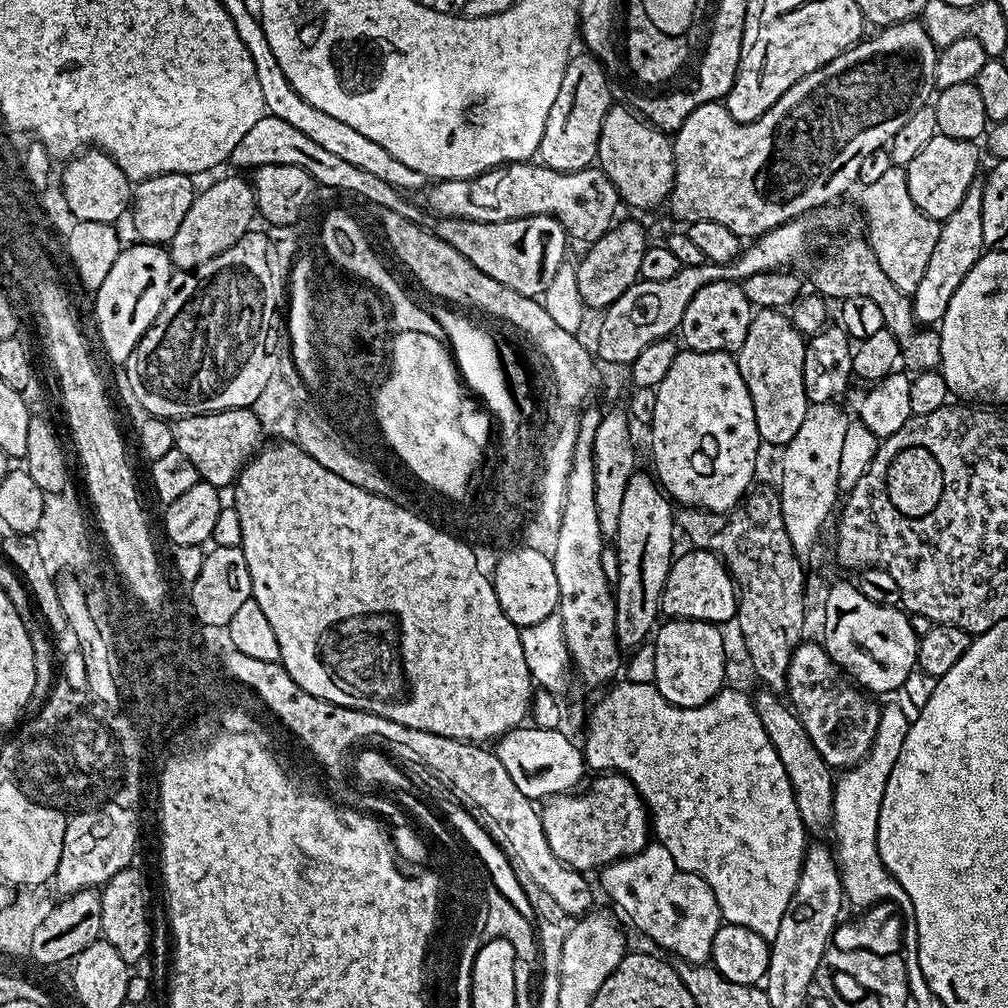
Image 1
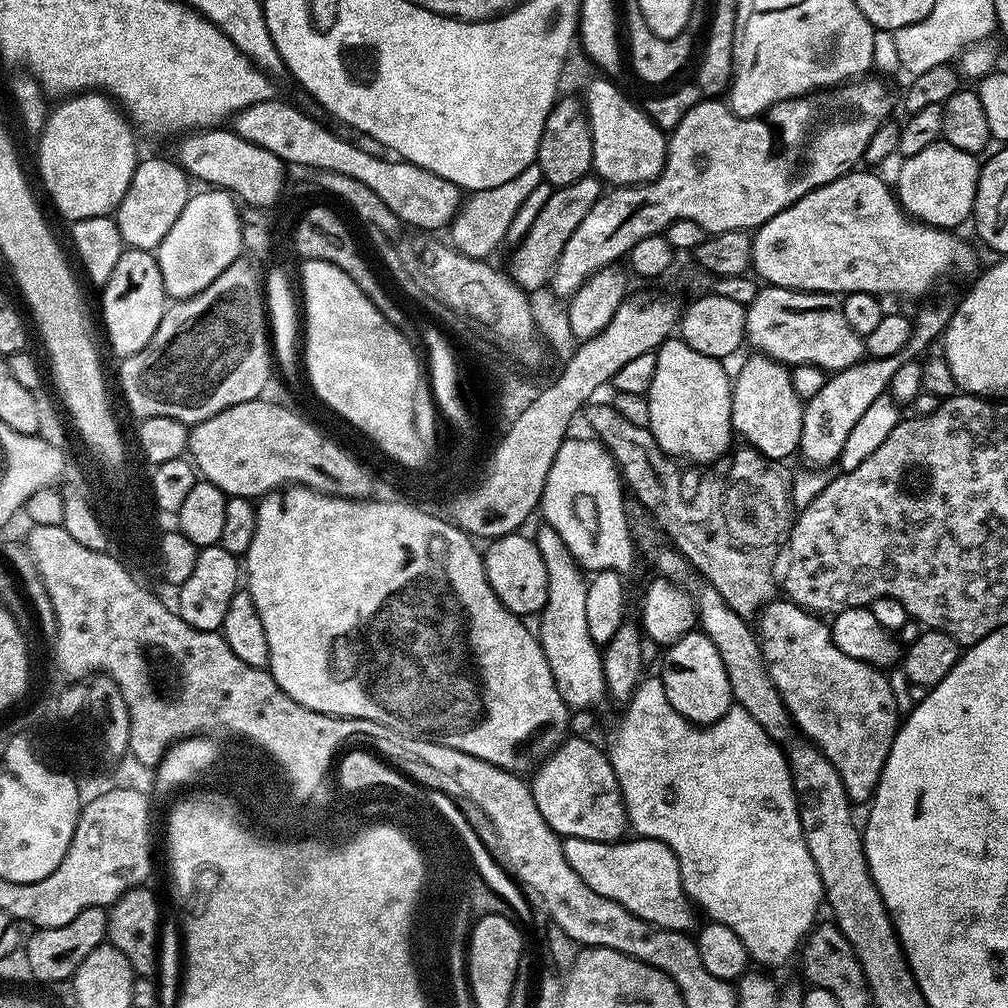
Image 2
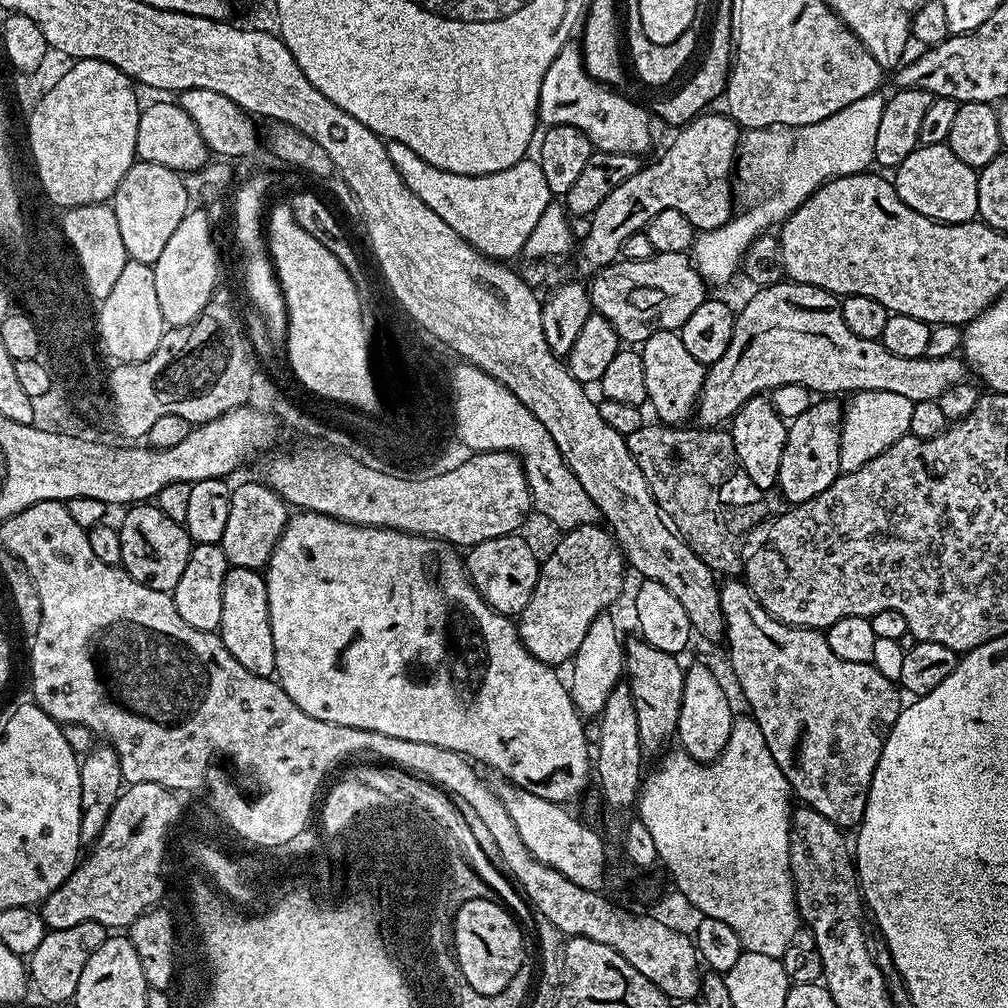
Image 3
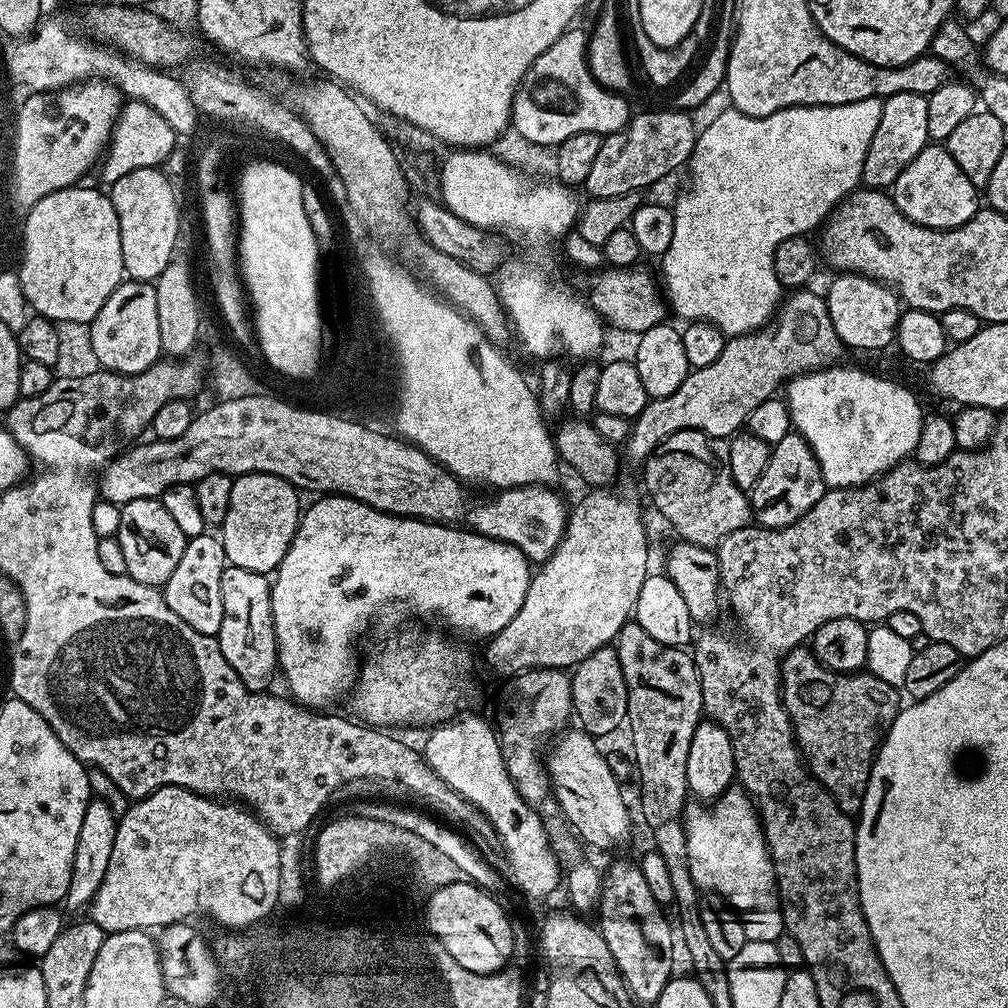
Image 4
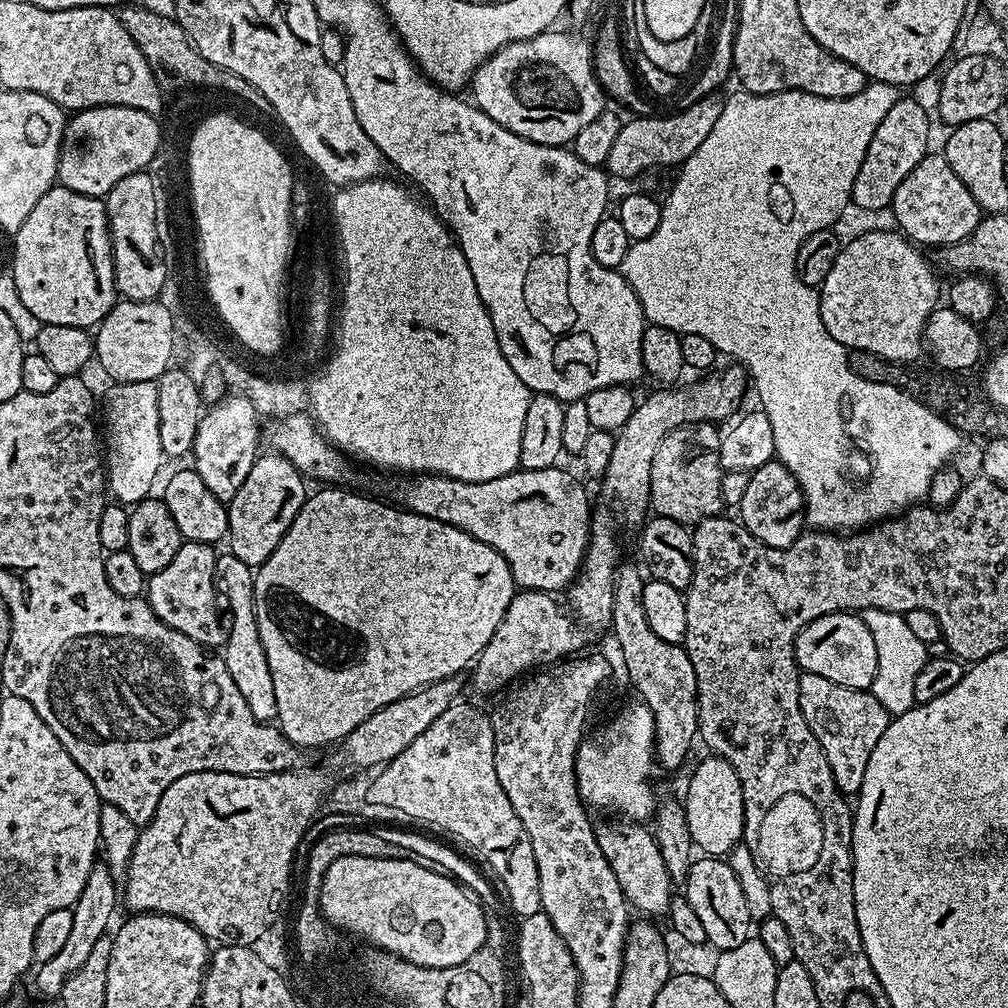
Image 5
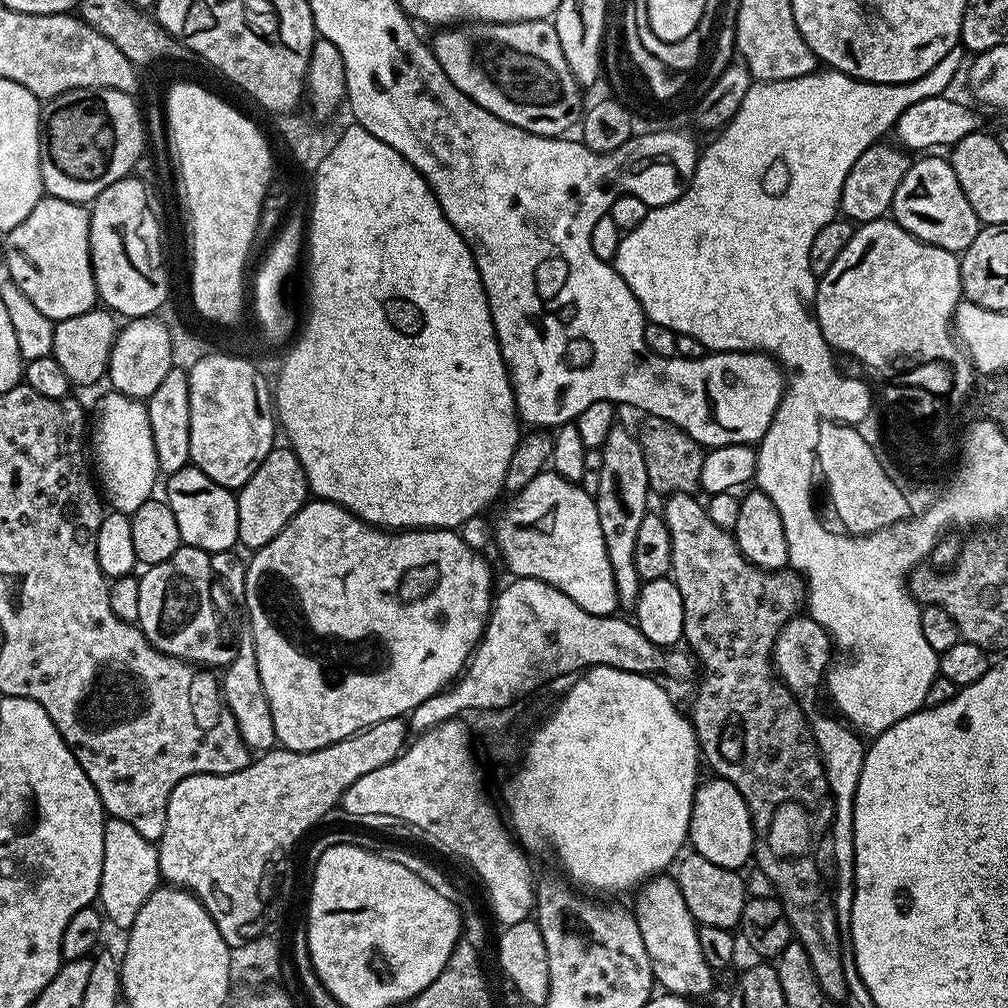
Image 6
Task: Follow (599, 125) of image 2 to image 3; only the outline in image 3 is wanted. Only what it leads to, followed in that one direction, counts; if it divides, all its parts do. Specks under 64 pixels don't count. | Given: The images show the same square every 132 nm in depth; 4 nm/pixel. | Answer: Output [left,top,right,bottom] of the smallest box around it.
[536,42,653,156]

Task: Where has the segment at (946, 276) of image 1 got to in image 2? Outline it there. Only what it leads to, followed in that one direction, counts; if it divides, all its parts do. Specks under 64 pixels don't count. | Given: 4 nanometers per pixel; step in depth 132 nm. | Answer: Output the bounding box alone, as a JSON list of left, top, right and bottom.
[798,300,953,470]

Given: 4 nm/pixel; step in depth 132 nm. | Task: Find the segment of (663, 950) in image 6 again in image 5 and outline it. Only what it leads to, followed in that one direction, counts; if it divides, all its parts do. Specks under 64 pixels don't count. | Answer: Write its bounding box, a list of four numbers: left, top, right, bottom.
[596,818,674,917]

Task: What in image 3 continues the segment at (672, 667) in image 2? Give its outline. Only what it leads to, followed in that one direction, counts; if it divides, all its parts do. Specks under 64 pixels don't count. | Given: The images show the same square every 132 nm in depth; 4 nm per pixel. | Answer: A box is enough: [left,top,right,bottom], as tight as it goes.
[675,663,734,764]

